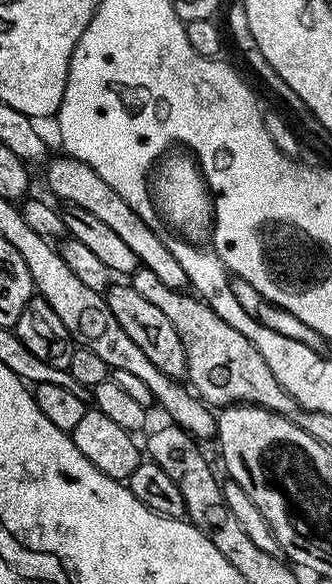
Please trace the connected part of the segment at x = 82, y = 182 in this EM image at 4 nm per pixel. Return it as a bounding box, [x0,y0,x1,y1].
[45,157,189,291]

